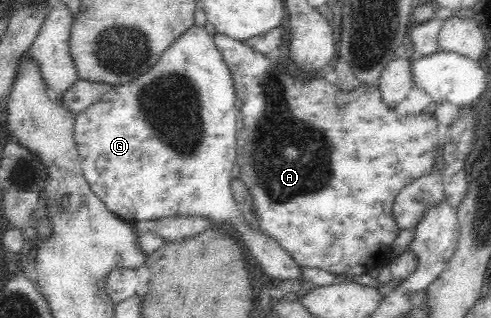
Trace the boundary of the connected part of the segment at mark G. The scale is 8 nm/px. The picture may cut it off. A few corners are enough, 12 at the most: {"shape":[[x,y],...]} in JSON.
{"shape":[[190,26],[75,115],[92,192],[130,223],[225,224],[273,283],[299,264],[234,200],[238,109]]}

